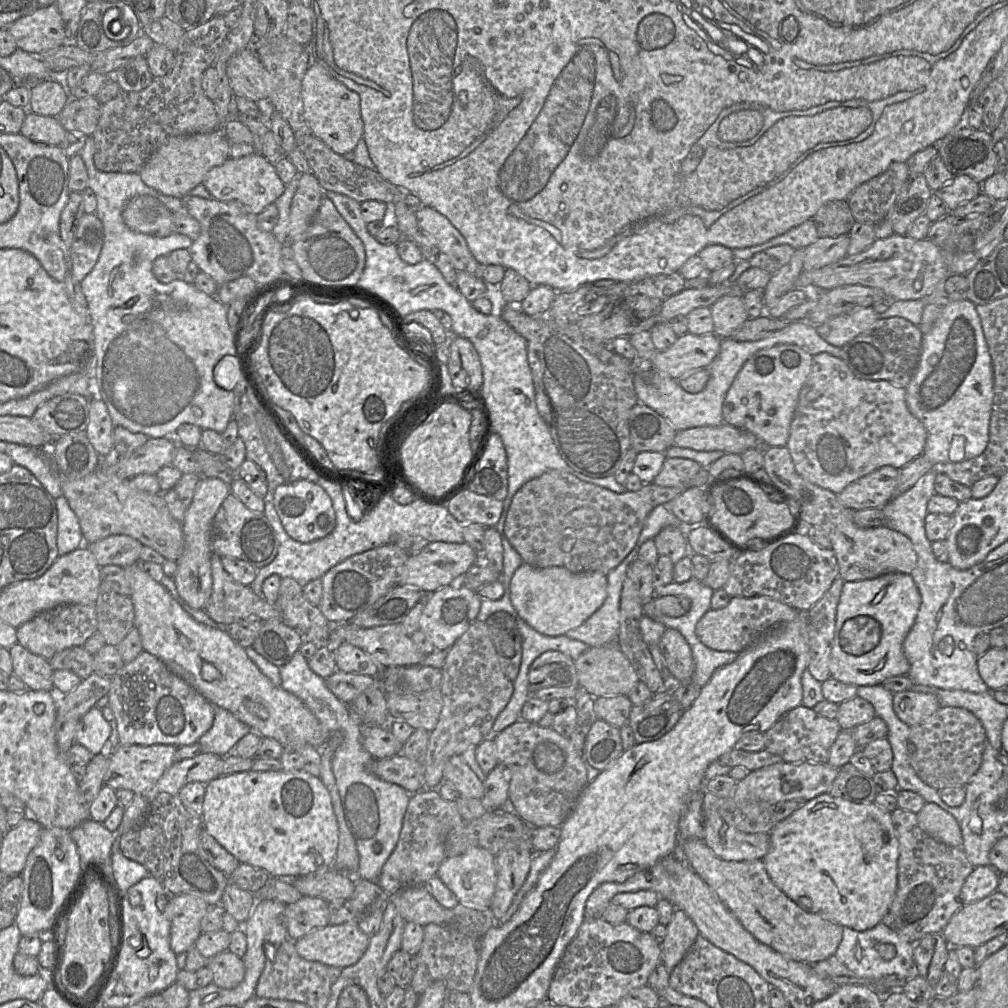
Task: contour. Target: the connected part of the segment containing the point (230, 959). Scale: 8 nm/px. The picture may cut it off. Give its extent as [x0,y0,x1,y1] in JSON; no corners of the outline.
[206,951,245,989]

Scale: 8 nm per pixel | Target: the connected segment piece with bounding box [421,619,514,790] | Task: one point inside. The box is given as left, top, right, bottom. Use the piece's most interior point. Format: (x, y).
(474, 688)

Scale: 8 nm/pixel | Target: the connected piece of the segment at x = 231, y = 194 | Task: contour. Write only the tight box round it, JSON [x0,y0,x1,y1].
[203,153,285,215]

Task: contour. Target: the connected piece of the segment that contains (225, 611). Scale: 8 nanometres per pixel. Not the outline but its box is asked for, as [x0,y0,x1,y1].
[203,553,281,626]

